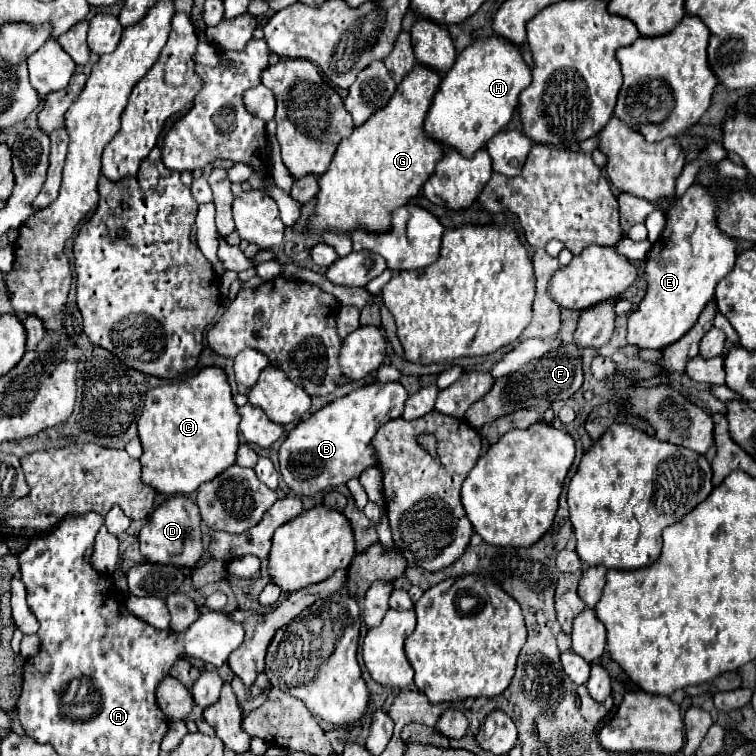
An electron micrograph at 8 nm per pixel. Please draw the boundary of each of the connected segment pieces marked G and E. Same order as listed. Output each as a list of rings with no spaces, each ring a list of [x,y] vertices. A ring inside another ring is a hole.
[[[417,63],[397,85],[389,103],[367,123],[355,127],[333,155],[329,169],[319,177],[319,193],[311,227],[349,235],[355,227],[387,231],[391,213],[415,197],[443,157],[443,145],[425,135],[425,117],[437,93],[441,75]]]
[[[721,183],[713,189],[691,185],[665,213],[667,223],[659,239],[647,253],[643,279],[647,293],[633,309],[627,323],[627,343],[641,349],[665,349],[681,339],[699,319],[703,307],[713,299],[715,285],[731,273],[737,259],[737,243],[717,225],[719,201],[735,187]]]

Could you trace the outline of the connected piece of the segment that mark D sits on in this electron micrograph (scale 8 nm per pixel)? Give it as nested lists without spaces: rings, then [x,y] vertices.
[[[185,495],[171,497],[153,511],[147,525],[139,531],[139,549],[143,557],[151,563],[165,563],[165,565],[171,563],[171,565],[191,567],[205,551],[201,543],[199,525],[201,525],[201,517],[197,503]]]

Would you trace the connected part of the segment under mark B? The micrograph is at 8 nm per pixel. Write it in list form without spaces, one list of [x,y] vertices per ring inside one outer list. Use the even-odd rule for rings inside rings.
[[[369,383],[365,387],[359,387],[351,391],[345,397],[337,397],[331,403],[327,403],[323,409],[313,413],[309,419],[301,421],[283,441],[279,449],[279,471],[283,475],[283,481],[287,487],[297,493],[297,495],[315,495],[319,491],[327,491],[331,487],[343,485],[353,477],[359,477],[359,473],[367,467],[375,465],[373,449],[371,449],[371,439],[375,437],[377,429],[385,425],[391,419],[401,417],[405,401],[407,401],[407,391],[401,383]]]

